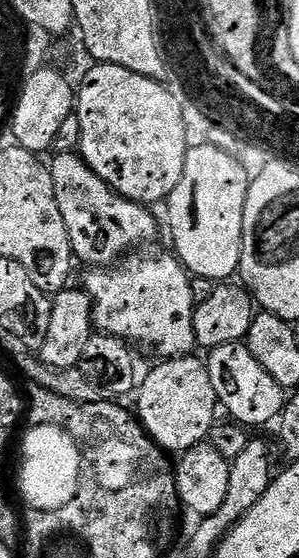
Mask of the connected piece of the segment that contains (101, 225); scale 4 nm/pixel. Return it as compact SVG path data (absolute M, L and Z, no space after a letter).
M78 152L57 154L48 167L52 174L52 186L56 190L56 206L60 206L60 215L64 217L64 226L68 226L70 249L75 257L86 266L110 266L121 261L131 250L138 250L158 232L158 220L151 209L144 204L133 204L128 198L116 194L84 163Z

